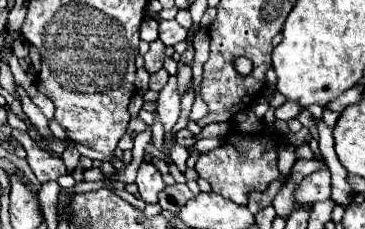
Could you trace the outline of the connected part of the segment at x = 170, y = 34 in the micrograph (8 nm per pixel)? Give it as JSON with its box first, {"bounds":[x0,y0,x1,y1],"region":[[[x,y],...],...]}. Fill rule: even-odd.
{"bounds":[159,21,187,45],"region":[[[159,21],[159,39],[163,45],[177,45],[187,39],[187,29],[183,29],[177,21]]]}

